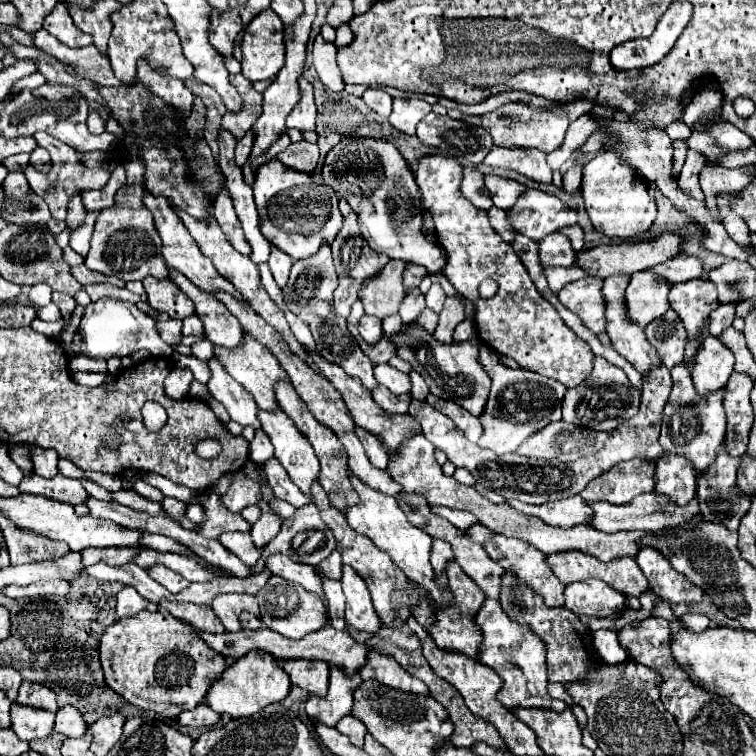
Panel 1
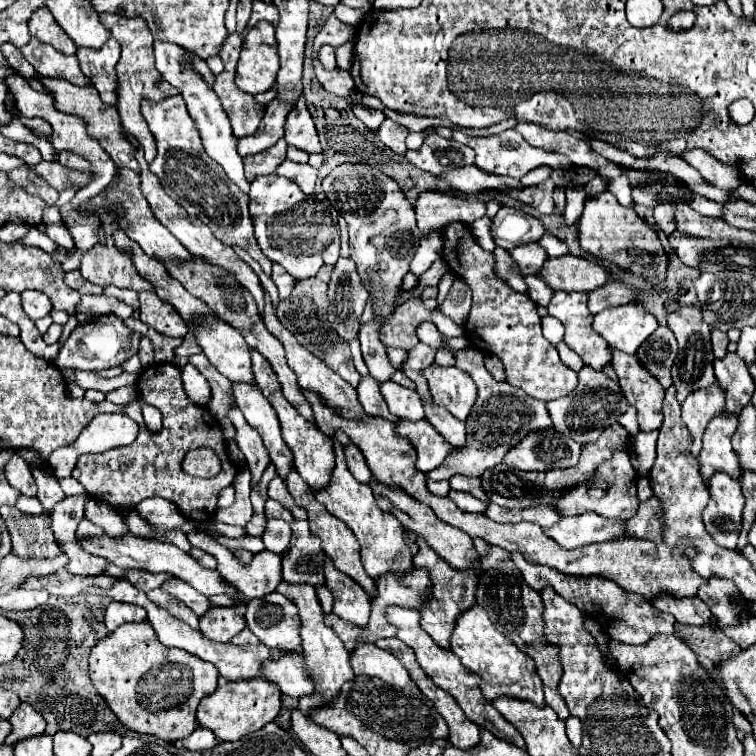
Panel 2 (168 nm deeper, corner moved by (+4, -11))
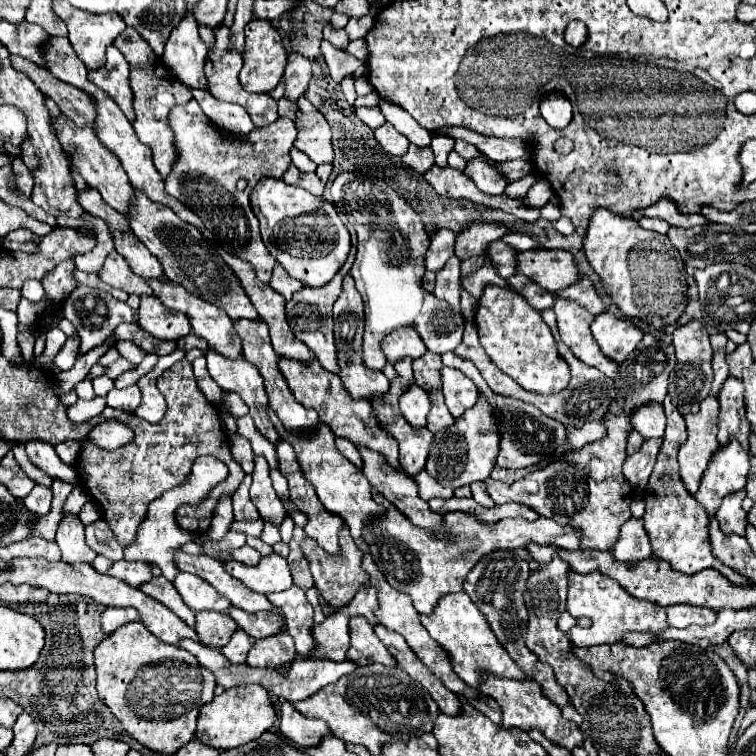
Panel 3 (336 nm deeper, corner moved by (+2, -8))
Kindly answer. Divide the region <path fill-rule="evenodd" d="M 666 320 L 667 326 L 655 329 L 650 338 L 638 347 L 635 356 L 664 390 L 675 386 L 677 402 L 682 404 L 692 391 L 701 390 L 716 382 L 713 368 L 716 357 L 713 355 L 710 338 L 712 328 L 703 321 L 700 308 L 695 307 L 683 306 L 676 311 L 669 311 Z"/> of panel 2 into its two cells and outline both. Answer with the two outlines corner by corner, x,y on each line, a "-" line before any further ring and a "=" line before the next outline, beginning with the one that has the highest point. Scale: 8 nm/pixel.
683,306
676,311
669,311
666,320
678,343
676,359
671,367
671,377
672,386
676,389
677,402
682,404
692,391
701,390
716,382
713,368
716,357
713,355
710,338
712,328
703,321
700,308
695,307
=
659,326
651,333
650,338
638,347
635,356
644,369
666,390
672,387
671,367
674,365
677,350
678,343
669,326

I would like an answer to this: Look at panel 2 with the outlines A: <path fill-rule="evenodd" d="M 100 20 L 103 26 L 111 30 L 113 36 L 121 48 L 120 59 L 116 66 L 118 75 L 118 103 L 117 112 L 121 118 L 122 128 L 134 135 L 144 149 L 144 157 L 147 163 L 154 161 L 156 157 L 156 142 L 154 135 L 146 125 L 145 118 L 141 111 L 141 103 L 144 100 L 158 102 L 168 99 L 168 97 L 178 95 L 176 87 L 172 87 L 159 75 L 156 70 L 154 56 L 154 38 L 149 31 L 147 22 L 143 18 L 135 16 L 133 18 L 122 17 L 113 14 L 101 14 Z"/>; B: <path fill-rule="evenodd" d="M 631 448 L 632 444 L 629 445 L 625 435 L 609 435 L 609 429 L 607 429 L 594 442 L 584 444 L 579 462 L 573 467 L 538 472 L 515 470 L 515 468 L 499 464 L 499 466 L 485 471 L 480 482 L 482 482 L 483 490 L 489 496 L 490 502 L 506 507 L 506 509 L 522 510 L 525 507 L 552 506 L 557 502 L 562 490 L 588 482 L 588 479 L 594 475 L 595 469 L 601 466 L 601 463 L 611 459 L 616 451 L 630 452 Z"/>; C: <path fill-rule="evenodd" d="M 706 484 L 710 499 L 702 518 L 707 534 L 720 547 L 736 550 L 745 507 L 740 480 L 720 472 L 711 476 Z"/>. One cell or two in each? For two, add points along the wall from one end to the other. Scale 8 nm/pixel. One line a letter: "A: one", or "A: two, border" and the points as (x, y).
A: one
B: one
C: one

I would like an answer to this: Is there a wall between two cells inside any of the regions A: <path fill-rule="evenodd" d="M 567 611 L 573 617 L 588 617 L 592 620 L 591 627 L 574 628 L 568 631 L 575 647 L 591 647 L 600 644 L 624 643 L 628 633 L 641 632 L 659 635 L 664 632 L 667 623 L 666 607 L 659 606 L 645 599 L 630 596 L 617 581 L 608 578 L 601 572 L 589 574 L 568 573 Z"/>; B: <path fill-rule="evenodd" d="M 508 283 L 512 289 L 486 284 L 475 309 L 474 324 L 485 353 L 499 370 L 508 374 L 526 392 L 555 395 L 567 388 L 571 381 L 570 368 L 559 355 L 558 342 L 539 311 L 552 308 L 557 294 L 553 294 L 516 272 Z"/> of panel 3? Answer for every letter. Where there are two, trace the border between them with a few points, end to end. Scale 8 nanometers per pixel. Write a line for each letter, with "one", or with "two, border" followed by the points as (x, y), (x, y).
A: one
B: two, border (512, 289), (514, 288), (518, 291), (538, 311)

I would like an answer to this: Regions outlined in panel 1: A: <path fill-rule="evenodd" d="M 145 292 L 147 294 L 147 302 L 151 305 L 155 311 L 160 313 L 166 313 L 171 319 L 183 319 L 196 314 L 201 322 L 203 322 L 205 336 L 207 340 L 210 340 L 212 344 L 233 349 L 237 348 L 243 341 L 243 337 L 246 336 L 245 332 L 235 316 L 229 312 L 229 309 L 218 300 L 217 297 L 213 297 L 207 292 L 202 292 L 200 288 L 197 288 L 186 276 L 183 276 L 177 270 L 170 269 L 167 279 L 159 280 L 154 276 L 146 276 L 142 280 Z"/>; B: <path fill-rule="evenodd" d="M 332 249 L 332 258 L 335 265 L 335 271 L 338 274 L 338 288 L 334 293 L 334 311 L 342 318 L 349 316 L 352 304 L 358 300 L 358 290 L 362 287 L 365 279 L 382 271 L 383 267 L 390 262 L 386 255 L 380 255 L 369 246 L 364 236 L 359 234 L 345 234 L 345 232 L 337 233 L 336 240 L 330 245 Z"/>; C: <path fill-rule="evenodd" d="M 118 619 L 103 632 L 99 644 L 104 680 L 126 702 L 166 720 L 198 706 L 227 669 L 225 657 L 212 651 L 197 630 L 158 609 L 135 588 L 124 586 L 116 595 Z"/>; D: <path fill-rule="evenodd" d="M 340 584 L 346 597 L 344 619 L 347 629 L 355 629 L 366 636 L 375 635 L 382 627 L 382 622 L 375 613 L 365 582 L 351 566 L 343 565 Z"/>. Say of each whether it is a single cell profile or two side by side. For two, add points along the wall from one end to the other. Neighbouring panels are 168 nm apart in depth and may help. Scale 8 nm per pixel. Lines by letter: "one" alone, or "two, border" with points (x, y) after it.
A: two, border (168, 276), (191, 300), (194, 312)
B: one
C: two, border (157, 609), (154, 611), (143, 609), (135, 615), (118, 619)
D: one

